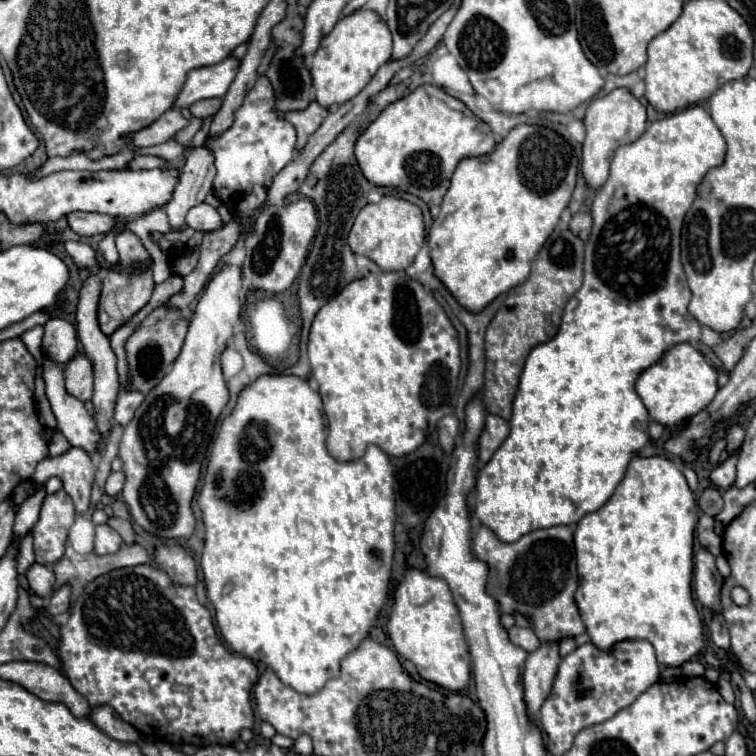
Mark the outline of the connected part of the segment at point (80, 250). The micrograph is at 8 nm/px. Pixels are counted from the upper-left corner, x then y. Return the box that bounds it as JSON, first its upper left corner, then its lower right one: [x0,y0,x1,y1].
[64,242,100,268]

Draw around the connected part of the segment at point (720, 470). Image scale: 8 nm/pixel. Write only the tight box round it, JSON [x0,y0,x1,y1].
[710,450,739,490]

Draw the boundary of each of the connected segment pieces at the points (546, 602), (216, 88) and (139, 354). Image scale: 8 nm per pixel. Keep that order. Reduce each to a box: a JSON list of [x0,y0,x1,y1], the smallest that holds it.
[[472,526,586,642],[174,58,240,110],[126,306,188,394]]

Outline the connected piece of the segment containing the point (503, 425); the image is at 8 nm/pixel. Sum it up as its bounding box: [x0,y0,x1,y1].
[478,414,508,464]

